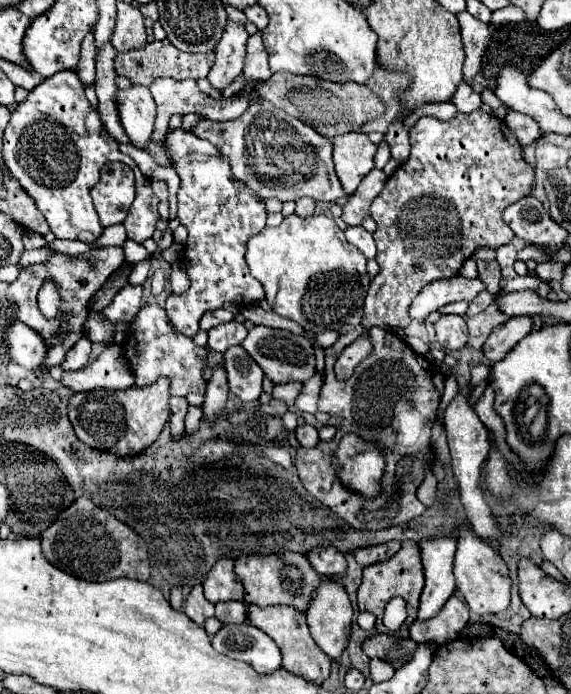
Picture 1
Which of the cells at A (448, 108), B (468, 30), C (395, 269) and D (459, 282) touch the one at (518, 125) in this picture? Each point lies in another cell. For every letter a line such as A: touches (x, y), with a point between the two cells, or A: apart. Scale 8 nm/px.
A: apart
B: apart
C: touches (512, 133)
D: apart

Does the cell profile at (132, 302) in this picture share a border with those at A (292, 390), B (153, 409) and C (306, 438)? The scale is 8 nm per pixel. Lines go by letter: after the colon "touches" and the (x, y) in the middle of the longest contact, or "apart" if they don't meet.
A: apart
B: apart
C: apart

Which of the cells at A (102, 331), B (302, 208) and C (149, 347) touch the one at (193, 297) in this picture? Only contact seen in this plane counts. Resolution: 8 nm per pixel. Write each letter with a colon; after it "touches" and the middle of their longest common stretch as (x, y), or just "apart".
A: apart
B: apart
C: touches (174, 325)

